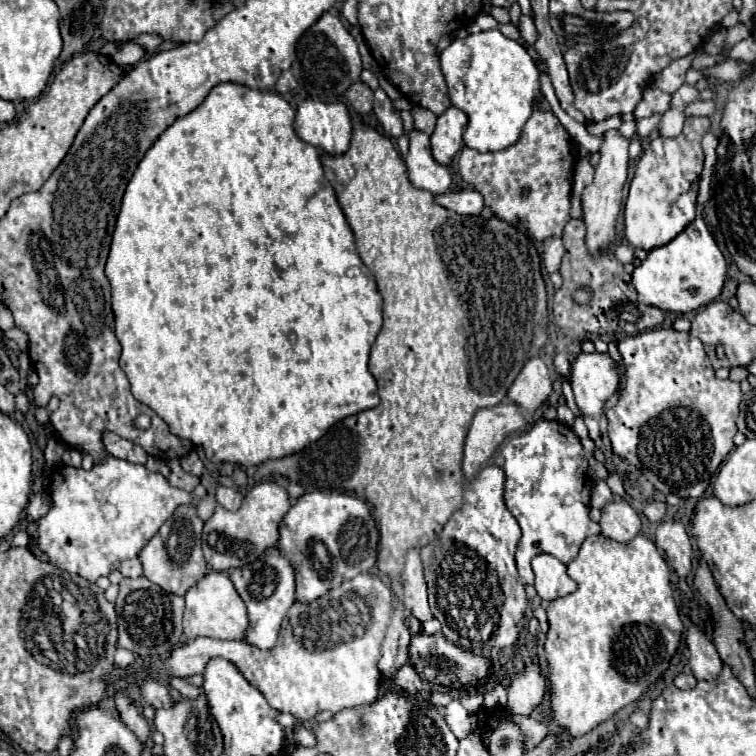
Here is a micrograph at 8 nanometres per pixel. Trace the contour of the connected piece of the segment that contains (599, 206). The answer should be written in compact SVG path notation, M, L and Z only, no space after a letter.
M607 130L603 134L601 144L601 160L595 168L595 180L581 194L583 198L583 222L587 226L587 248L597 254L599 248L609 246L615 240L615 220L621 208L621 190L627 182L627 166L629 166L629 140L619 134L619 130Z

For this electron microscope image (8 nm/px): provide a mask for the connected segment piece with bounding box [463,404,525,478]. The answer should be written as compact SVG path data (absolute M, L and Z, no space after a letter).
M497 404L493 408L477 410L463 452L463 474L473 478L481 466L495 454L499 444L515 430L523 428L525 420L521 408L515 404Z

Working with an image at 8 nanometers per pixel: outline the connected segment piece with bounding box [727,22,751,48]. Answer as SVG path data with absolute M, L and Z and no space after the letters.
M735 24L729 28L729 40L727 40L727 48L731 48L735 42L741 42L743 38L749 38L751 36L751 28L745 26L745 24Z

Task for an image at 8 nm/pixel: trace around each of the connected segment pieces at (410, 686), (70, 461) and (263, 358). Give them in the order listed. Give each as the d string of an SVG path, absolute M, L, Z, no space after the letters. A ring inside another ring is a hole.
M405 662L397 672L395 684L403 692L419 692L423 686L423 680L421 680L421 674L415 670L415 666L411 662Z
M67 448L63 452L63 464L65 466L71 466L71 468L81 468L81 454L73 448Z
M219 84L217 88L213 88L213 92L209 92L209 96L203 100L203 104L199 108L195 108L193 112L189 112L189 116L183 116L181 120L177 120L173 126L169 126L159 138L157 144L153 144L153 148L149 148L149 152L143 156L141 164L137 166L133 180L127 184L125 196L123 196L123 204L121 204L121 212L117 216L117 226L113 232L113 240L111 240L111 252L107 258L107 266L105 266L105 274L111 282L111 294L113 294L113 314L115 314L115 334L117 340L123 346L121 352L121 368L127 374L129 382L131 382L131 392L133 396L143 402L145 406L149 406L151 410L155 410L155 414L159 418L163 418L169 426L169 430L183 438L183 440L191 440L195 446L203 446L205 456L211 462L229 462L229 464L237 464L237 466L259 466L267 460L275 460L275 458L283 458L283 456L291 456L295 452L301 452L305 446L317 442L333 424L337 424L339 420L353 416L357 412L375 408L379 404L379 396L377 396L377 384L373 374L369 372L369 350L381 330L383 324L383 314L381 314L381 306L383 306L383 298L377 290L377 282L375 276L371 274L371 270L361 262L359 254L355 252L355 238L351 232L351 226L345 220L345 214L337 202L335 190L331 186L331 182L325 178L323 174L323 166L321 166L321 154L315 146L303 142L295 130L293 130L293 120L295 120L295 110L279 96L273 92L261 92L261 90L251 90L251 88L241 88L239 84ZM301 344L301 352L295 352L295 346Z

